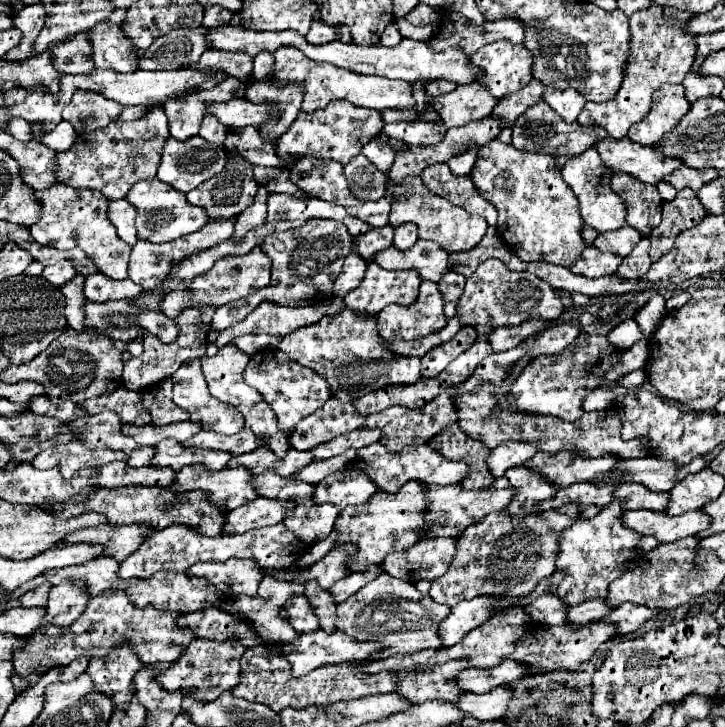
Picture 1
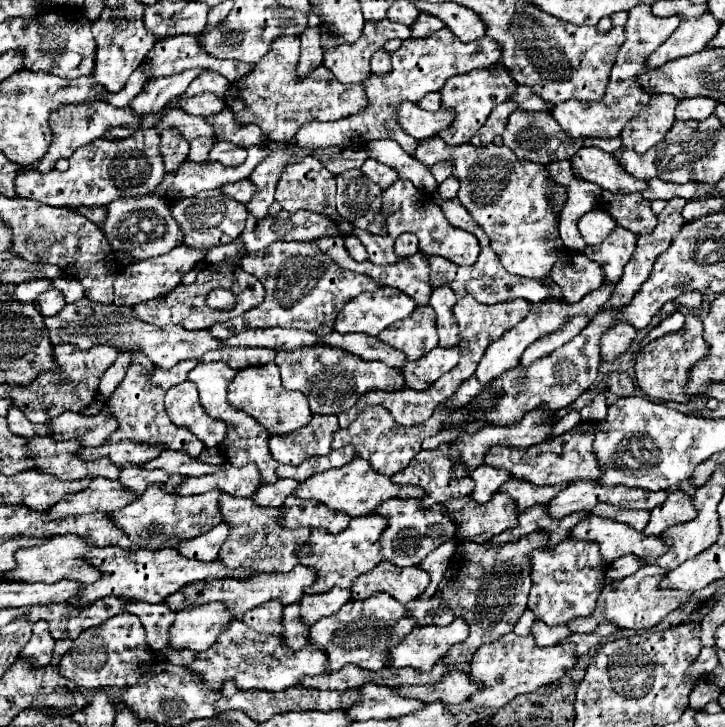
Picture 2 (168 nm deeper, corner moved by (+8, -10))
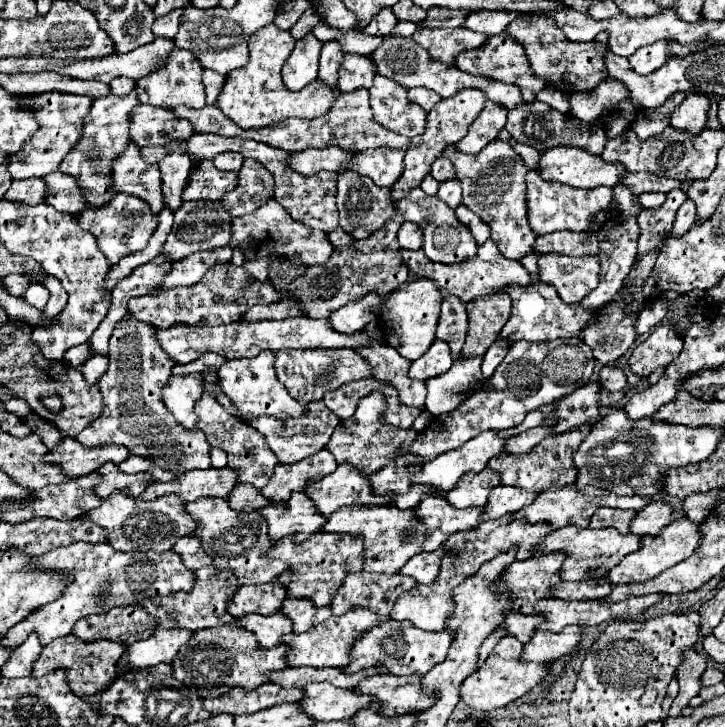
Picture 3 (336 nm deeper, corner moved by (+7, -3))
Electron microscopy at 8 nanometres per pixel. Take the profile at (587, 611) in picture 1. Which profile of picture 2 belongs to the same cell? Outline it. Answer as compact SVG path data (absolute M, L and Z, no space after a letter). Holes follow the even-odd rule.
M538 620L532 626L532 636L536 638L536 644L540 644L540 646L556 646L570 634L572 632L570 632L570 628L566 624L562 624L562 626L548 626L542 620Z

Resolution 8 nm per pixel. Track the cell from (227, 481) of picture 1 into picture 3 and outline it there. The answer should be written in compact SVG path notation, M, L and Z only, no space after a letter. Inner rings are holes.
M113 493L99 507L83 513L81 521L93 521L95 525L105 529L107 543L113 545L115 551L169 551L179 537L193 535L193 519L185 513L185 505L177 501L177 497L159 497L157 501L135 501L131 495Z

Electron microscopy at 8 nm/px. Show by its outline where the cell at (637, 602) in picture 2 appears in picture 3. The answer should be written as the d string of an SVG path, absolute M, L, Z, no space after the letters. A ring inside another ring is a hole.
M645 595L631 597L621 603L603 603L603 601L561 601L561 599L543 599L535 605L535 611L545 617L539 625L543 631L561 631L567 625L601 625L619 619L621 615L637 615L647 607L655 605L663 595Z

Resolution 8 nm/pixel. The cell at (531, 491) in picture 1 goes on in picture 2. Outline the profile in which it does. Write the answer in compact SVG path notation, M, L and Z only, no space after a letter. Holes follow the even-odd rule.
M496 492L488 504L476 504L470 496L446 504L452 518L460 524L458 538L484 544L508 528L516 528L518 506L506 492Z

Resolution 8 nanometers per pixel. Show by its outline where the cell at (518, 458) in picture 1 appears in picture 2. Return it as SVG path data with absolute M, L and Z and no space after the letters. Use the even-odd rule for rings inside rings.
M482 464L470 472L470 478L476 482L472 498L480 504L488 502L492 494L506 482L510 480L510 472L504 472L502 468L492 468L488 464Z

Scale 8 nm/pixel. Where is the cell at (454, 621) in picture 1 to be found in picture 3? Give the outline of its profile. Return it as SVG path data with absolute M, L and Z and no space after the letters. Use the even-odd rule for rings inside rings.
M387 619L381 621L377 627L361 633L349 653L349 665L341 667L341 671L353 675L359 669L367 669L367 667L383 667L385 671L381 673L389 673L389 675L425 675L431 671L433 665L445 661L445 653L449 649L453 641L453 633L449 633L447 629L443 631L423 631L413 627L413 623L409 621L395 621L395 619Z

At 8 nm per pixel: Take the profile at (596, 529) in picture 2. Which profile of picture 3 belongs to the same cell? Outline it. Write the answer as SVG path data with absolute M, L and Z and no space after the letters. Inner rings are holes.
M565 527L565 529L555 529L551 531L543 541L539 541L537 545L533 545L533 553L535 555L543 555L543 553L555 553L561 551L565 553L565 561L559 569L559 575L563 581L585 581L585 579L599 579L599 571L609 571L615 565L621 563L621 559L633 551L639 549L639 541L641 537L627 533L621 535L615 529L577 529L577 527Z

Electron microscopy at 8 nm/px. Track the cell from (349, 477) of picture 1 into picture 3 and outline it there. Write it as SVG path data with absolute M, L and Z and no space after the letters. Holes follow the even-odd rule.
M293 493L293 497L281 505L267 505L263 509L259 509L259 513L265 517L267 525L269 525L269 539L275 543L287 535L293 537L293 541L305 541L309 535L317 533L321 529L321 521L325 521L321 515L317 515L317 511L313 509L313 501L309 501L309 497L305 497L305 493Z

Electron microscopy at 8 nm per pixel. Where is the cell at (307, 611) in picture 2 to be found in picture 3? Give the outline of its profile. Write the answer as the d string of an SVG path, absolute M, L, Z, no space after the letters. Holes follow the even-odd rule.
M285 599L279 613L283 613L285 617L291 619L293 633L303 633L303 631L311 629L313 625L331 617L329 607L313 609L313 605L309 605L309 601L293 601L293 599Z

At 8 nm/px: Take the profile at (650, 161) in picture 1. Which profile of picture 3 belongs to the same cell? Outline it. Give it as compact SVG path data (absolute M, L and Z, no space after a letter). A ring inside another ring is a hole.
M553 147L541 153L537 171L545 181L557 181L569 187L593 189L599 185L615 187L621 181L623 165L607 163L583 149Z

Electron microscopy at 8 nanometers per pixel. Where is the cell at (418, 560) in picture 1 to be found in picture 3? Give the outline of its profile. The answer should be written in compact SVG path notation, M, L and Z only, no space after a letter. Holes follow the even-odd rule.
M351 573L331 601L333 615L343 615L357 607L371 609L379 619L389 619L395 599L415 585L411 577L401 573Z

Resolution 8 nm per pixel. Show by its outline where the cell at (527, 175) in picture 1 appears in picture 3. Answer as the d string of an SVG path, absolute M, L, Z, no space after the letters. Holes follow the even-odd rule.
M499 139L491 141L477 155L457 153L453 147L445 149L445 155L449 155L457 169L457 179L463 185L465 207L477 213L491 227L491 239L507 259L521 261L521 257L533 251L535 241L535 233L529 229L525 209L525 161L513 151L509 143L503 143Z

